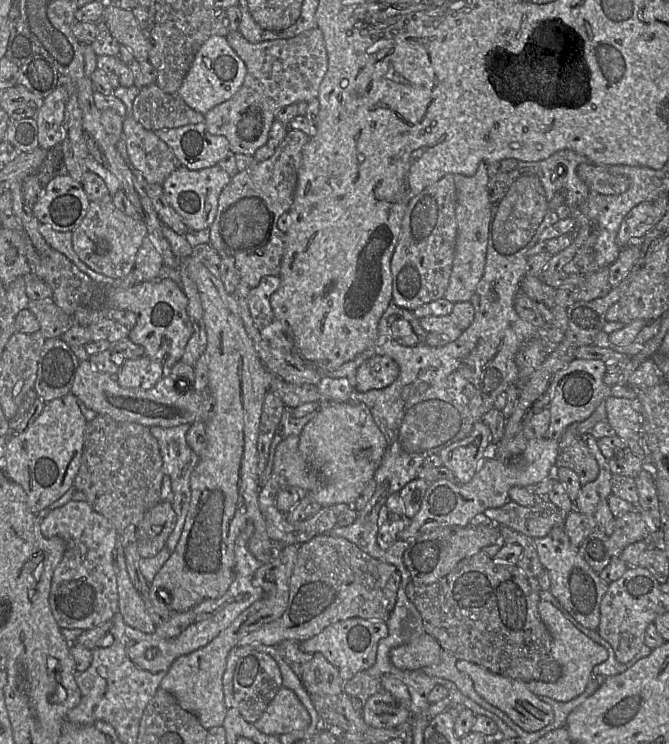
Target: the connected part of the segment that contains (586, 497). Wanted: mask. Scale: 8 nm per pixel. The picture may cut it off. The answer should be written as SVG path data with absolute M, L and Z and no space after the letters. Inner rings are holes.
M587 434L584 437L584 442L597 461L599 473L593 482L587 483L581 487L574 502L574 510L585 515L594 515L598 505L612 495L612 472L606 458L603 456L598 446L597 439L591 434Z

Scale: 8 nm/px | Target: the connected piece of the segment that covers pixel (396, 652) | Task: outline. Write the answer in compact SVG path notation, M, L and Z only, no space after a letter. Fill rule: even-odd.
M427 633L407 644L390 650L392 664L401 670L418 670L438 664L441 660L442 648L439 643Z

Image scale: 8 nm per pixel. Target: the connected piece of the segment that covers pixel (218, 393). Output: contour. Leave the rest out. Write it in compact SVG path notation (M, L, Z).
M192 255L185 259L185 266L187 268L190 278L194 281L194 283L197 286L203 308L203 320L207 337L206 349L204 352L207 358L207 365L208 365L209 380L207 389L210 391L211 395L214 398L214 408L212 411L212 416L205 422L205 432L207 436L206 449L204 450L203 454L199 456L199 461L190 477L191 502L185 519L182 534L174 551L171 553L169 559L162 566L162 568L154 577L153 581L150 583L150 592L155 593L156 597L160 601L168 605L172 611L176 612L185 612L206 599L220 598L227 592L235 576L234 573L235 540L237 536L241 533L241 531L245 528L248 522L251 522L253 524L254 531L252 536L248 540L247 547L248 550L251 552L251 554L262 565L267 564L272 560L272 558L275 556L276 551L279 551L282 548L280 546L285 546L285 545L275 545L268 537L266 531L266 524L259 509L259 502L258 502L260 488L257 474L257 465L258 465L257 441L259 436L260 418L262 414L265 395L270 390L271 373L262 364L259 356L257 355L257 352L254 349L252 340L250 339L244 328L243 321L241 319L239 312L237 299L233 295L228 294L225 290L222 281L213 276L213 274L211 274L211 272L206 268L206 266Z

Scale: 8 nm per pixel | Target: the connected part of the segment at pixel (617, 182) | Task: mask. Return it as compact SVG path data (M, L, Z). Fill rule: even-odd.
M589 162L577 167L577 175L591 192L602 195L619 195L630 187L630 179L623 175L612 174L608 166L595 165Z

